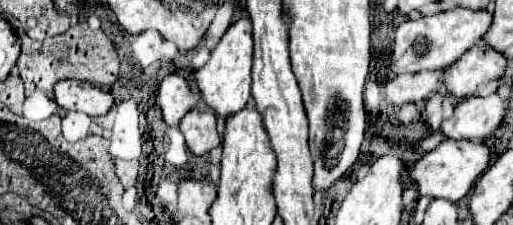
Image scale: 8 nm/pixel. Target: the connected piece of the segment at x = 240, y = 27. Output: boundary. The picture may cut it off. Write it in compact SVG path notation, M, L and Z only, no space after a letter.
M248 17L238 19L228 27L222 41L212 51L210 61L194 73L198 81L198 89L202 99L218 111L222 117L240 111L250 101L250 85L252 85L252 55L254 55L254 39L252 39L252 21Z

